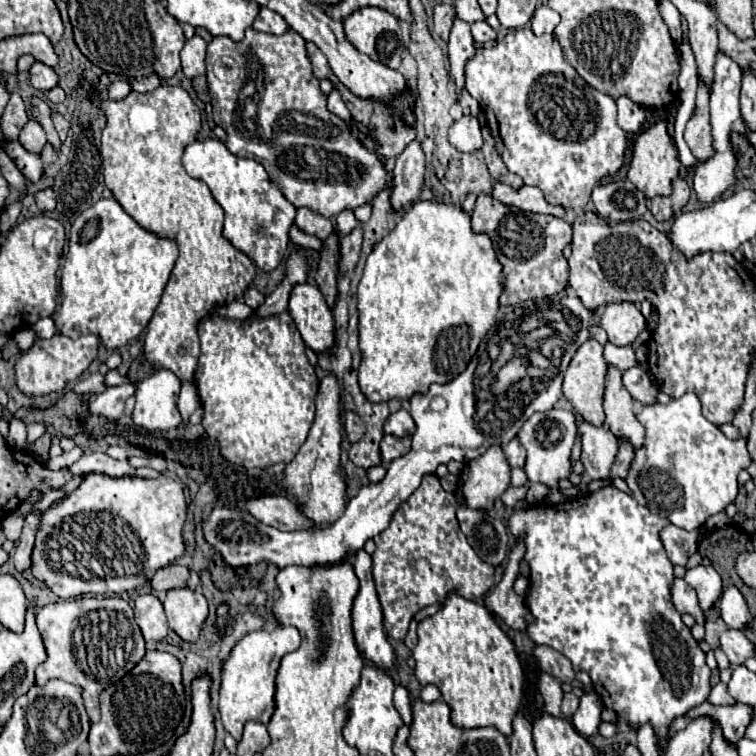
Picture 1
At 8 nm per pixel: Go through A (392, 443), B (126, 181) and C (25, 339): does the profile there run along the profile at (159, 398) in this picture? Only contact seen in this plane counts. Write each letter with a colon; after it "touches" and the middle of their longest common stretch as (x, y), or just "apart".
A: apart
B: touches (171, 372)
C: apart

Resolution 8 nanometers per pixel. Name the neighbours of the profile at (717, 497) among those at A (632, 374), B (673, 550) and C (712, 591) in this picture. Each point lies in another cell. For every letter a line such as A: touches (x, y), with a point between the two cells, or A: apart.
A: touches (647, 404)
B: touches (682, 528)
C: apart

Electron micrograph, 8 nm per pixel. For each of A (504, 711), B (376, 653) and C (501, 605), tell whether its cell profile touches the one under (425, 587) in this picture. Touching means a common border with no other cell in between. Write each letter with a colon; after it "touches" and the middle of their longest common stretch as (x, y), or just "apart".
A: touches (461, 596)
B: touches (378, 597)
C: touches (489, 591)

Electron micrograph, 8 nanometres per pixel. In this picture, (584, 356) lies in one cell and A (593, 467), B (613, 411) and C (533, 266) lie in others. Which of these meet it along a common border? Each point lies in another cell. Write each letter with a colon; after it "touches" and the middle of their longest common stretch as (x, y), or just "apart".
A: touches (589, 422)
B: touches (603, 395)
C: apart

